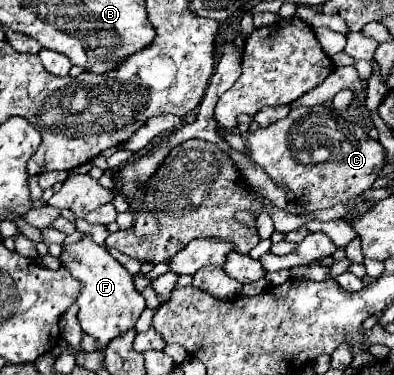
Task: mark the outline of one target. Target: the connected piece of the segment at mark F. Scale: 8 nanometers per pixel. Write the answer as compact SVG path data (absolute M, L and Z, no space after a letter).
M84 234L78 242L62 246L60 262L84 286L76 300L80 306L78 320L82 330L96 338L98 350L104 350L112 338L124 334L128 328L134 328L140 312L146 308L146 302L142 294L136 292L132 274L108 252L106 246L96 244L90 234Z

